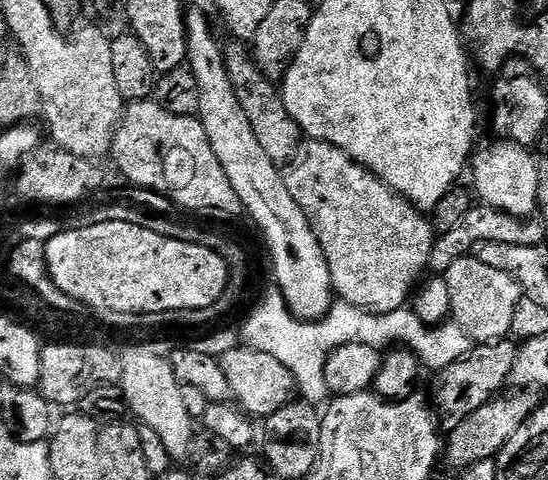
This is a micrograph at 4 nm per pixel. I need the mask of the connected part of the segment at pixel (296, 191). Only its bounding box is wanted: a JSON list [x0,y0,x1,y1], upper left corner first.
[285,142,430,315]

